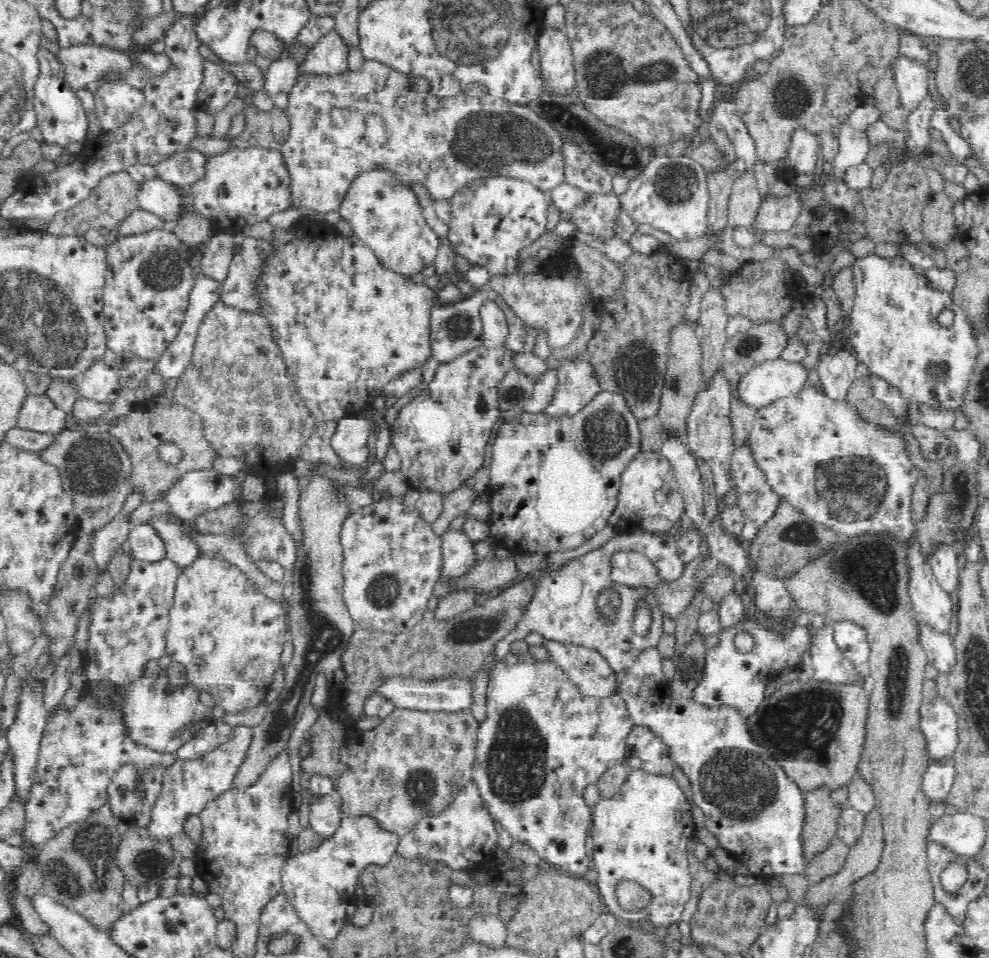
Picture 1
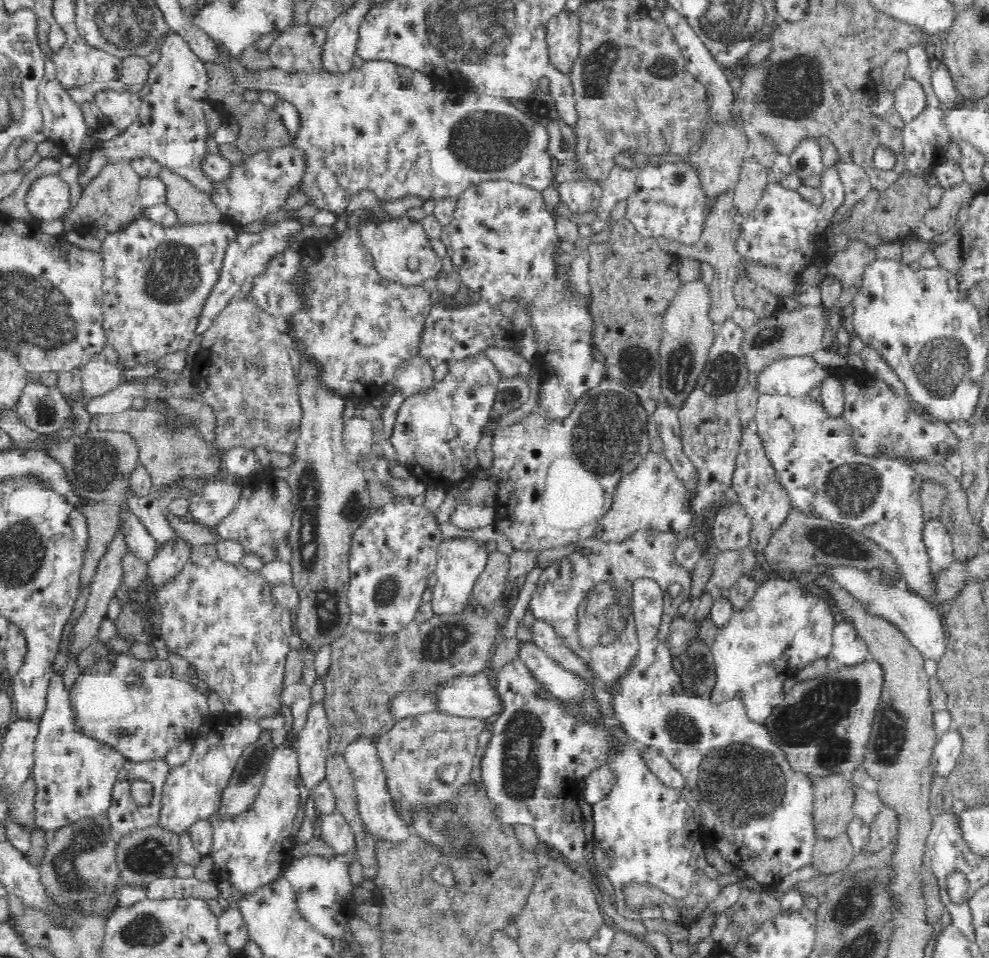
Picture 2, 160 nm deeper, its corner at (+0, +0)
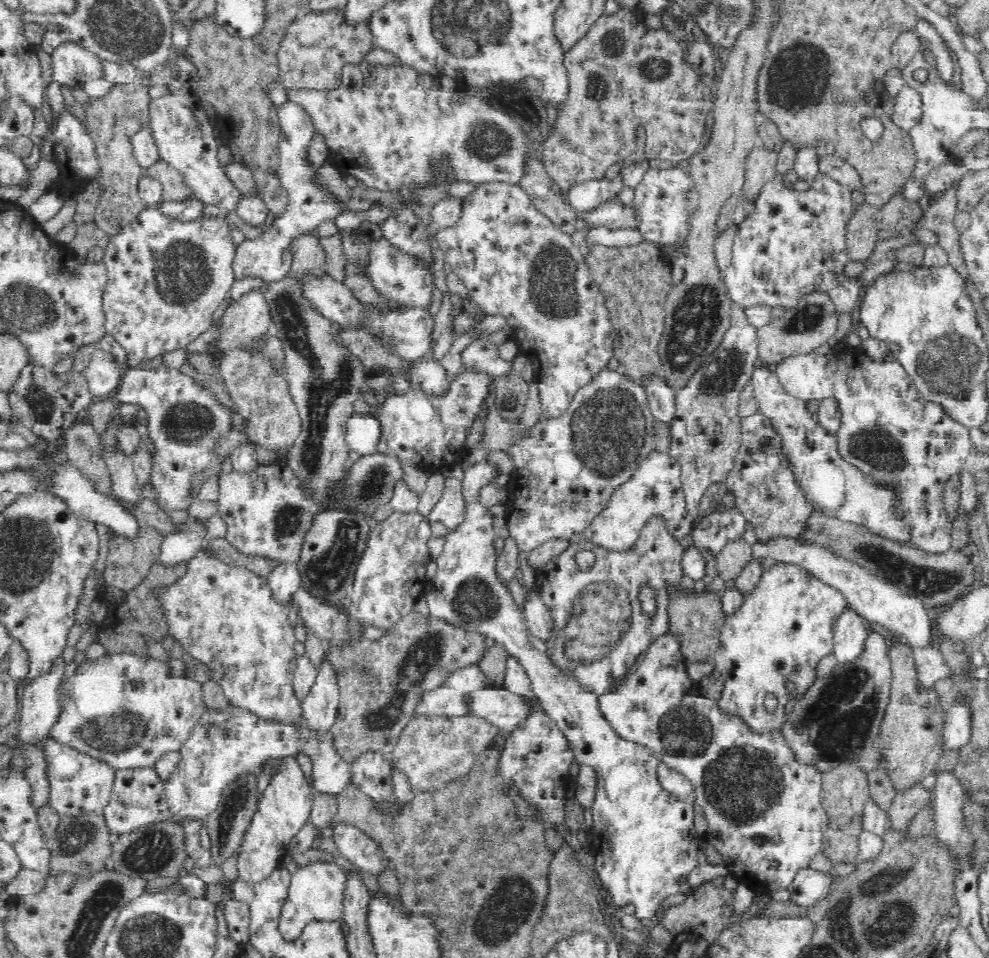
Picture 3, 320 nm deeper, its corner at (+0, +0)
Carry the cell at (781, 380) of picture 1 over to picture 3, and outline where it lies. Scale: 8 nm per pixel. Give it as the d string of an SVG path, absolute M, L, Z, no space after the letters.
M846 347L828 355L792 355L779 361L772 371L783 389L796 399L819 401L824 397L836 398L841 412L841 423L836 432L840 455L846 462L864 471L867 480L880 482L880 485L886 483L900 491L900 510L903 520L911 525L914 547L932 555L950 551L951 523L944 509L942 494L946 482L962 468L962 460L970 452L969 429L950 420L938 404L922 400L911 378L889 353L882 362L868 357L861 347Z

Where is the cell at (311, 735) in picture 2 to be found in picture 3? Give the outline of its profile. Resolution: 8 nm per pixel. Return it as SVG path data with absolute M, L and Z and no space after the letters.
M324 660L312 690L301 702L305 728L313 732L327 732L332 729L339 698L339 686L336 683L333 664Z

